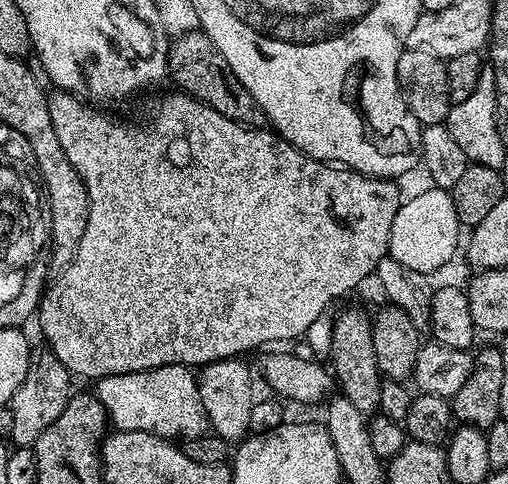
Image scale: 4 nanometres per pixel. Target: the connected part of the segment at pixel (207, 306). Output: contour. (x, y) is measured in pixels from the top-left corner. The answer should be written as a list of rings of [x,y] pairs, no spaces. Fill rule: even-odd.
[[[57,90],[49,96],[51,126],[55,126],[55,138],[59,138],[59,146],[63,146],[67,162],[75,166],[87,188],[89,217],[75,258],[67,270],[63,270],[63,274],[46,287],[35,320],[41,323],[41,332],[49,343],[46,344],[48,351],[53,352],[74,377],[90,376],[90,381],[96,382],[104,376],[146,372],[172,364],[204,366],[214,364],[216,360],[240,357],[245,354],[241,352],[261,348],[272,340],[304,337],[311,322],[330,311],[329,304],[347,295],[352,288],[359,287],[368,276],[370,279],[376,273],[379,262],[389,256],[391,226],[403,203],[403,195],[393,185],[396,183],[392,179],[364,176],[352,172],[350,168],[330,166],[326,161],[311,158],[291,146],[272,130],[237,124],[231,118],[223,118],[219,110],[211,110],[211,106],[199,102],[194,96],[186,96],[180,90],[174,93],[174,96],[162,98],[161,105],[142,128],[132,128],[121,120],[112,120],[105,110],[90,106],[70,92]]]

